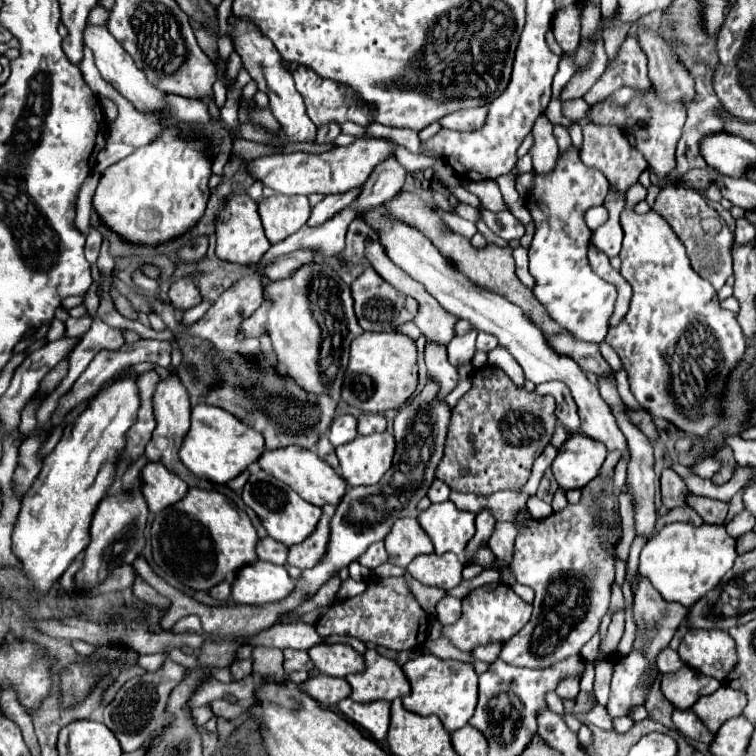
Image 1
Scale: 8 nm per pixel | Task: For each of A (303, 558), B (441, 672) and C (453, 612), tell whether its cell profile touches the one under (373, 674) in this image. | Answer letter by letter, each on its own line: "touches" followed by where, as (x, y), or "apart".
A: apart
B: touches (407, 680)
C: apart

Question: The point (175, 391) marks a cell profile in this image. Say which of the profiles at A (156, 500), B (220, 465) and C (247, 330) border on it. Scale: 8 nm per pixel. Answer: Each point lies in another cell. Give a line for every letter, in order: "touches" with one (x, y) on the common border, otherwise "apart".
A: touches (170, 469)
B: touches (184, 441)
C: apart

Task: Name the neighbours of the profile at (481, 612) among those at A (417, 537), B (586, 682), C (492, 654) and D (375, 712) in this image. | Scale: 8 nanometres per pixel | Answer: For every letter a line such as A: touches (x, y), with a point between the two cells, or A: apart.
A: apart
B: apart
C: touches (487, 642)
D: apart

